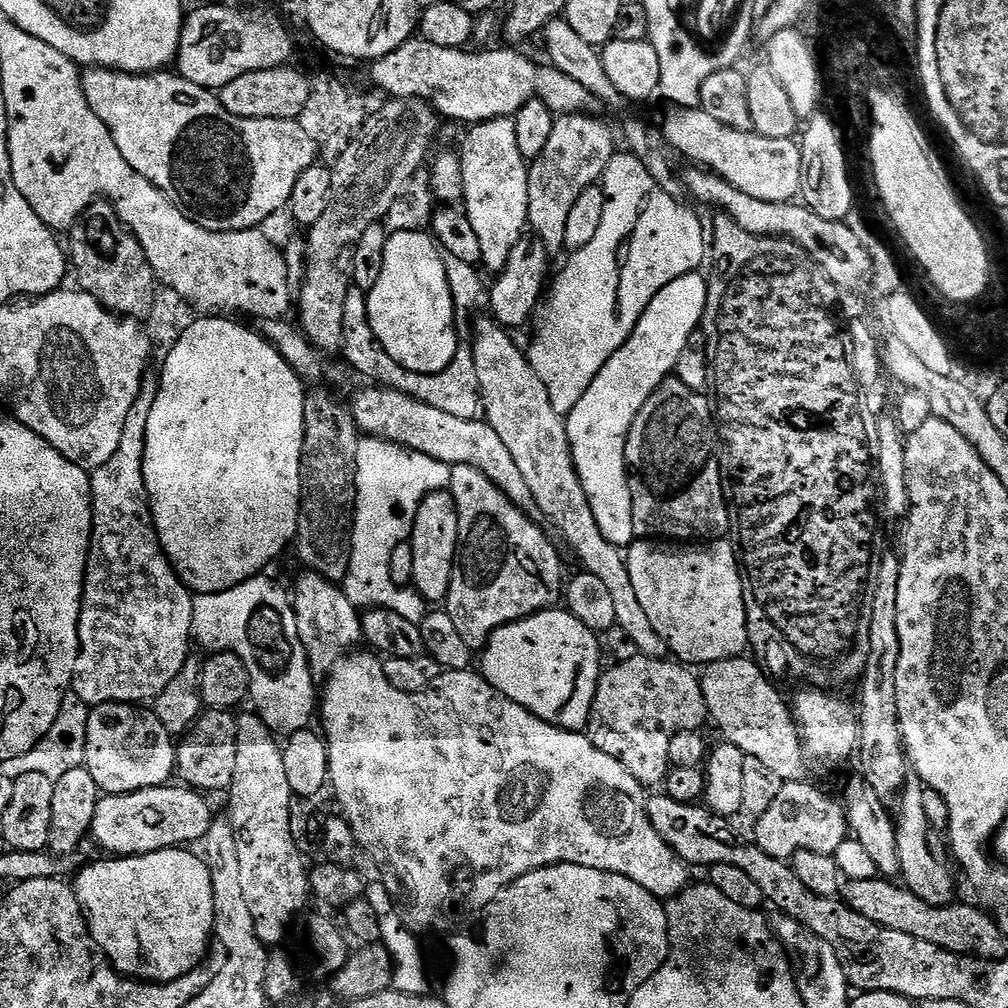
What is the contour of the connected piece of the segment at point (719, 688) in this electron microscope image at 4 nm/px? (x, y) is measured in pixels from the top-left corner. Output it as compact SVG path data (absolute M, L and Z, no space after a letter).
M744 659L717 660L703 669L704 676L702 672L699 677L700 689L711 723L720 727L724 735L721 737L727 743L738 746L738 750L742 750L745 756L758 758L758 762L774 770L780 780L803 780L809 775L809 761L793 709L789 701L787 704L780 697L779 690L771 684L773 681L766 675L765 669L755 659Z

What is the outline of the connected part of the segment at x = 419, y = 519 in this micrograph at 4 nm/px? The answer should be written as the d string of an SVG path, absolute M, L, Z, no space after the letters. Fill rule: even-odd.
M448 490L433 492L431 496L424 499L423 504L418 506L410 537L414 562L412 584L425 601L447 601L457 542L458 514L452 501L452 493Z

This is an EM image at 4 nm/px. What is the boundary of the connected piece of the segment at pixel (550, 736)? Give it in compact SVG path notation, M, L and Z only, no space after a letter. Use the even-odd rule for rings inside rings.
M356 650L341 657L323 681L325 684L324 694L322 690L322 736L328 750L327 779L330 781L330 788L336 791L336 800L341 808L339 811L355 830L359 847L363 851L365 848L372 855L372 860L378 867L384 868L385 876L382 876L382 880L398 901L399 911L408 928L420 934L452 932L455 928L462 927L471 916L479 917L488 905L495 901L496 895L514 883L518 877L539 868L546 868L550 864L577 864L610 874L622 874L622 878L638 882L642 890L650 890L650 894L661 898L676 896L688 887L689 865L677 856L673 848L667 848L654 830L642 796L640 800L641 785L631 779L623 768L617 766L618 761L613 756L593 746L583 731L563 732L562 729L556 728L560 726L555 723L530 714L525 708L518 706L518 702L510 702L510 698L494 691L476 670L444 670L428 688L416 693L404 693L387 681L383 674L383 663L371 651L360 651Z

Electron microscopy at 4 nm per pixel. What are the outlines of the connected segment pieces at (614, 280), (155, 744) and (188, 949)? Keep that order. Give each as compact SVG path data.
M613 155L602 177L604 209L598 234L594 234L586 246L575 249L569 255L572 257L568 265L557 274L553 284L551 281L546 299L534 320L536 333L532 336L532 345L526 348L534 374L538 374L542 386L546 386L546 394L550 394L554 410L562 417L567 417L574 406L578 406L578 398L586 394L598 370L602 370L609 358L628 341L654 294L674 282L674 278L682 278L687 272L697 271L704 256L706 260L705 225L703 228L699 218L690 209L683 208L673 195L654 182L646 166L642 166L636 156L623 155Z
M97 704L89 711L86 726L86 754L83 767L88 768L88 776L101 793L110 796L124 796L147 788L162 788L174 776L175 749L173 733L162 726L155 711L140 712L139 707L130 704Z
M183 847L163 848L157 852L147 852L141 856L104 859L108 860L100 860L97 864L85 863L75 873L74 887L80 908L84 912L84 920L88 924L88 935L95 942L97 949L106 957L107 963L125 978L150 984L165 984L166 982L174 982L183 976L193 975L197 971L196 967L199 966L200 959L208 952L208 940L210 944L210 937L213 935L212 927L214 926L214 890L210 882L210 870L204 864L203 859L195 851L185 850Z

